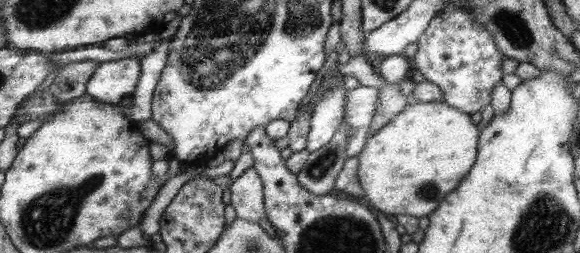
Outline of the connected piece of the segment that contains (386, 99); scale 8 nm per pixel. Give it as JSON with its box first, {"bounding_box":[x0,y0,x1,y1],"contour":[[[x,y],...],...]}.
{"bounding_box":[368,82,406,136],"contour":[[[386,82],[386,85],[379,89],[377,107],[370,122],[368,136],[378,133],[380,128],[406,106],[406,97],[400,95],[397,84],[399,82]]]}

